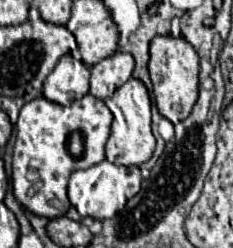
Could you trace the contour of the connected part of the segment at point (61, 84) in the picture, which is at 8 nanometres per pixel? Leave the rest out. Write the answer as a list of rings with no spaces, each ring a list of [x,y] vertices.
[[[71,54],[63,56],[43,82],[43,96],[49,102],[69,106],[89,92],[89,68]]]

